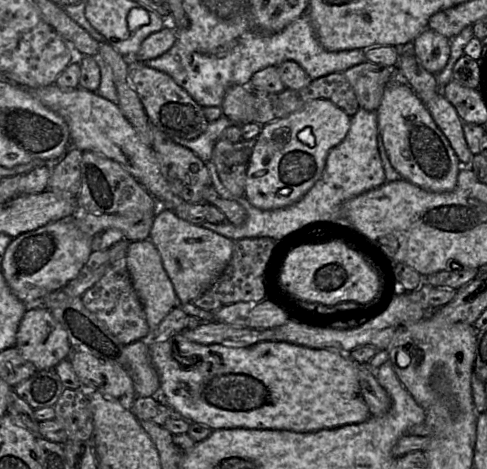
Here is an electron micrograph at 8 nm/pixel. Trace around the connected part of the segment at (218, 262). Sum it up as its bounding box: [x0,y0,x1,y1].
[150,208,235,304]

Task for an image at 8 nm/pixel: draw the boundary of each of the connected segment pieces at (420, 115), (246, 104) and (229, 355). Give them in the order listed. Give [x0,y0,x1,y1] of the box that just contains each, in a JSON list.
[[376,72,462,193],[221,85,254,124],[149,332,370,432]]

